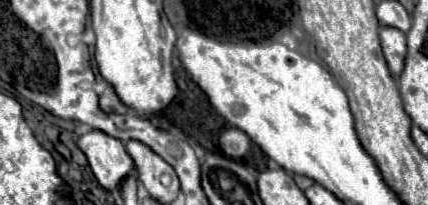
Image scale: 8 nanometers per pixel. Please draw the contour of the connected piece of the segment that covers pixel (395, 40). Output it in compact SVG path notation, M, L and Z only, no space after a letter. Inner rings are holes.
M381 27L379 37L381 37L381 47L383 47L383 55L389 63L389 69L393 73L393 77L399 77L403 71L403 59L407 53L405 33L395 27Z

